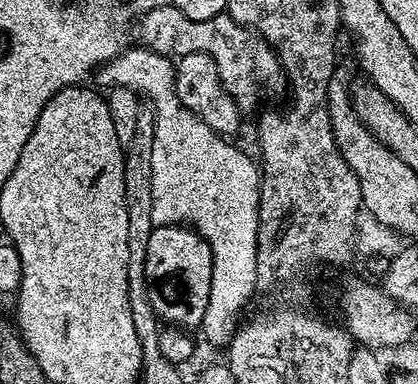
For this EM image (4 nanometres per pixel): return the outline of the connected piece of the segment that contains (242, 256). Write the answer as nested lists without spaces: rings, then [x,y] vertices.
[[[170,88],[156,91],[153,108],[153,223],[155,226],[186,225],[209,243],[209,251],[215,254],[215,284],[209,295],[209,307],[205,307],[201,334],[209,344],[226,347],[240,324],[239,312],[257,293],[257,181],[243,170],[246,155],[237,146],[230,145],[226,136],[213,132],[201,119],[194,117]]]

